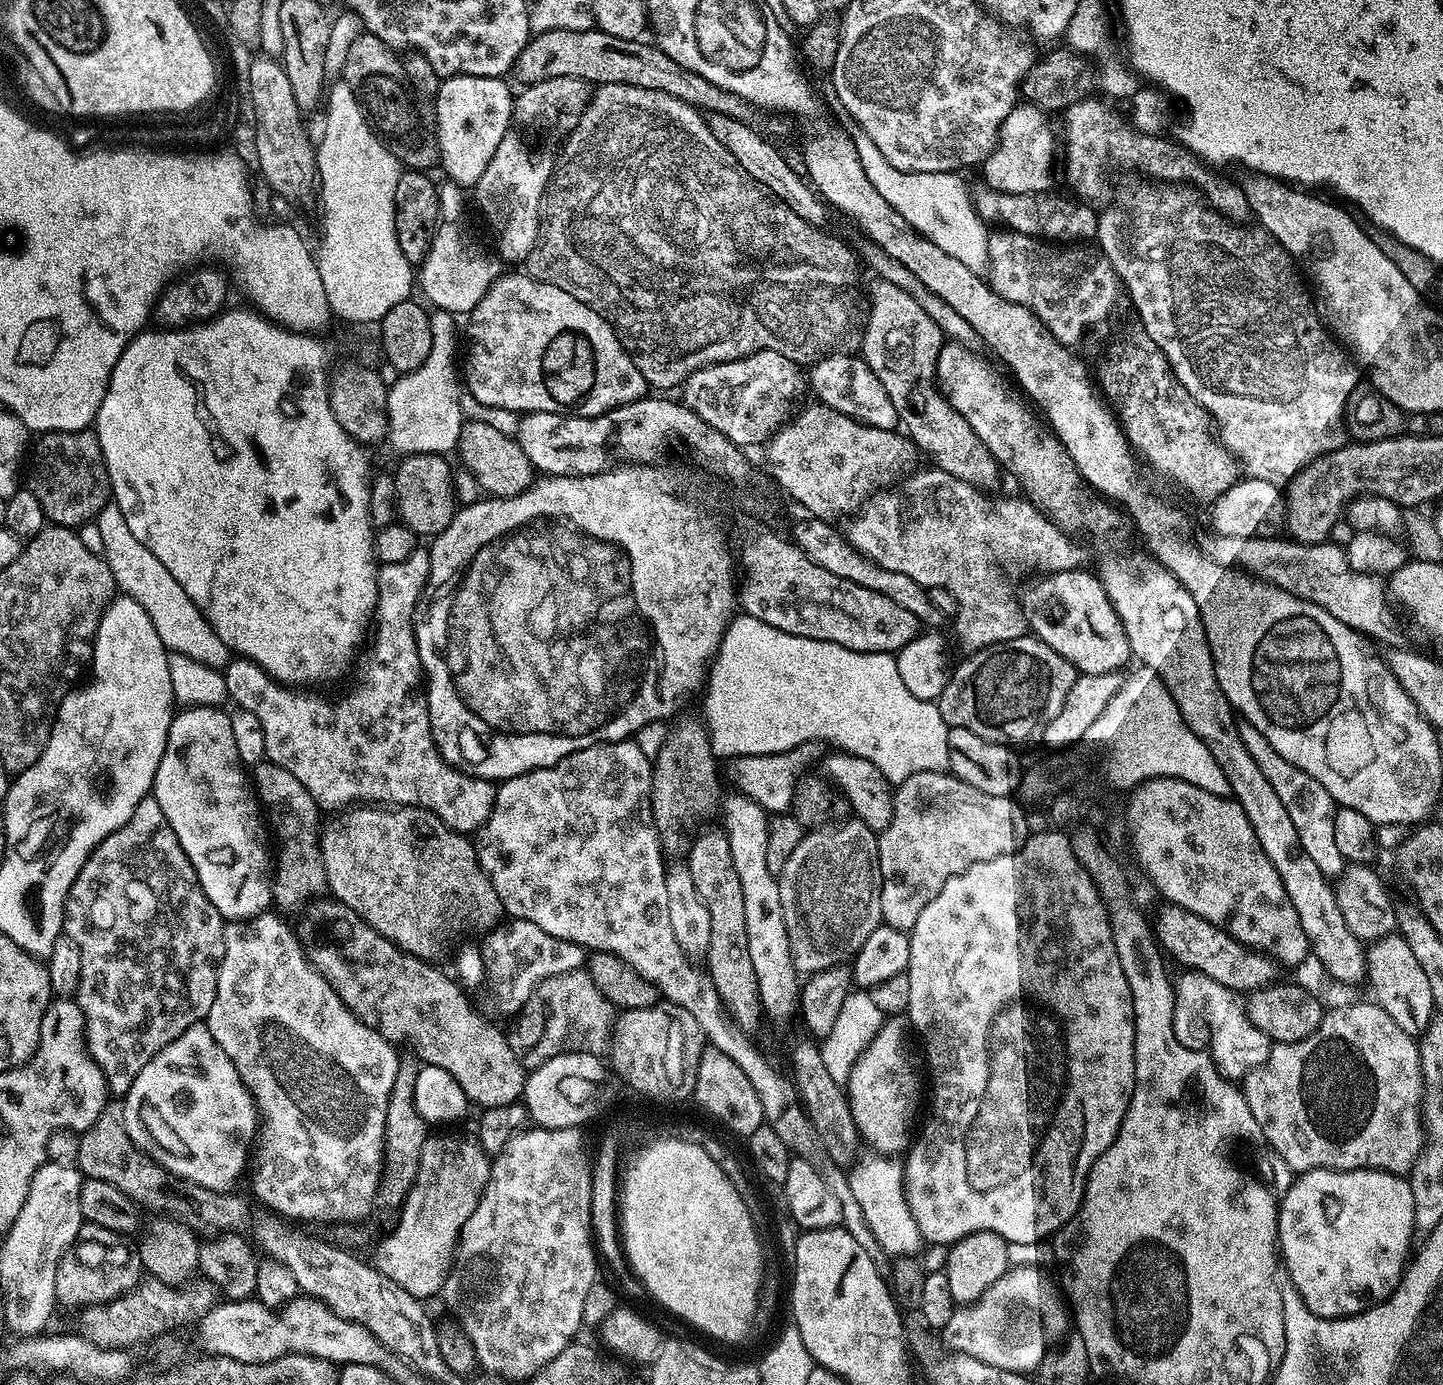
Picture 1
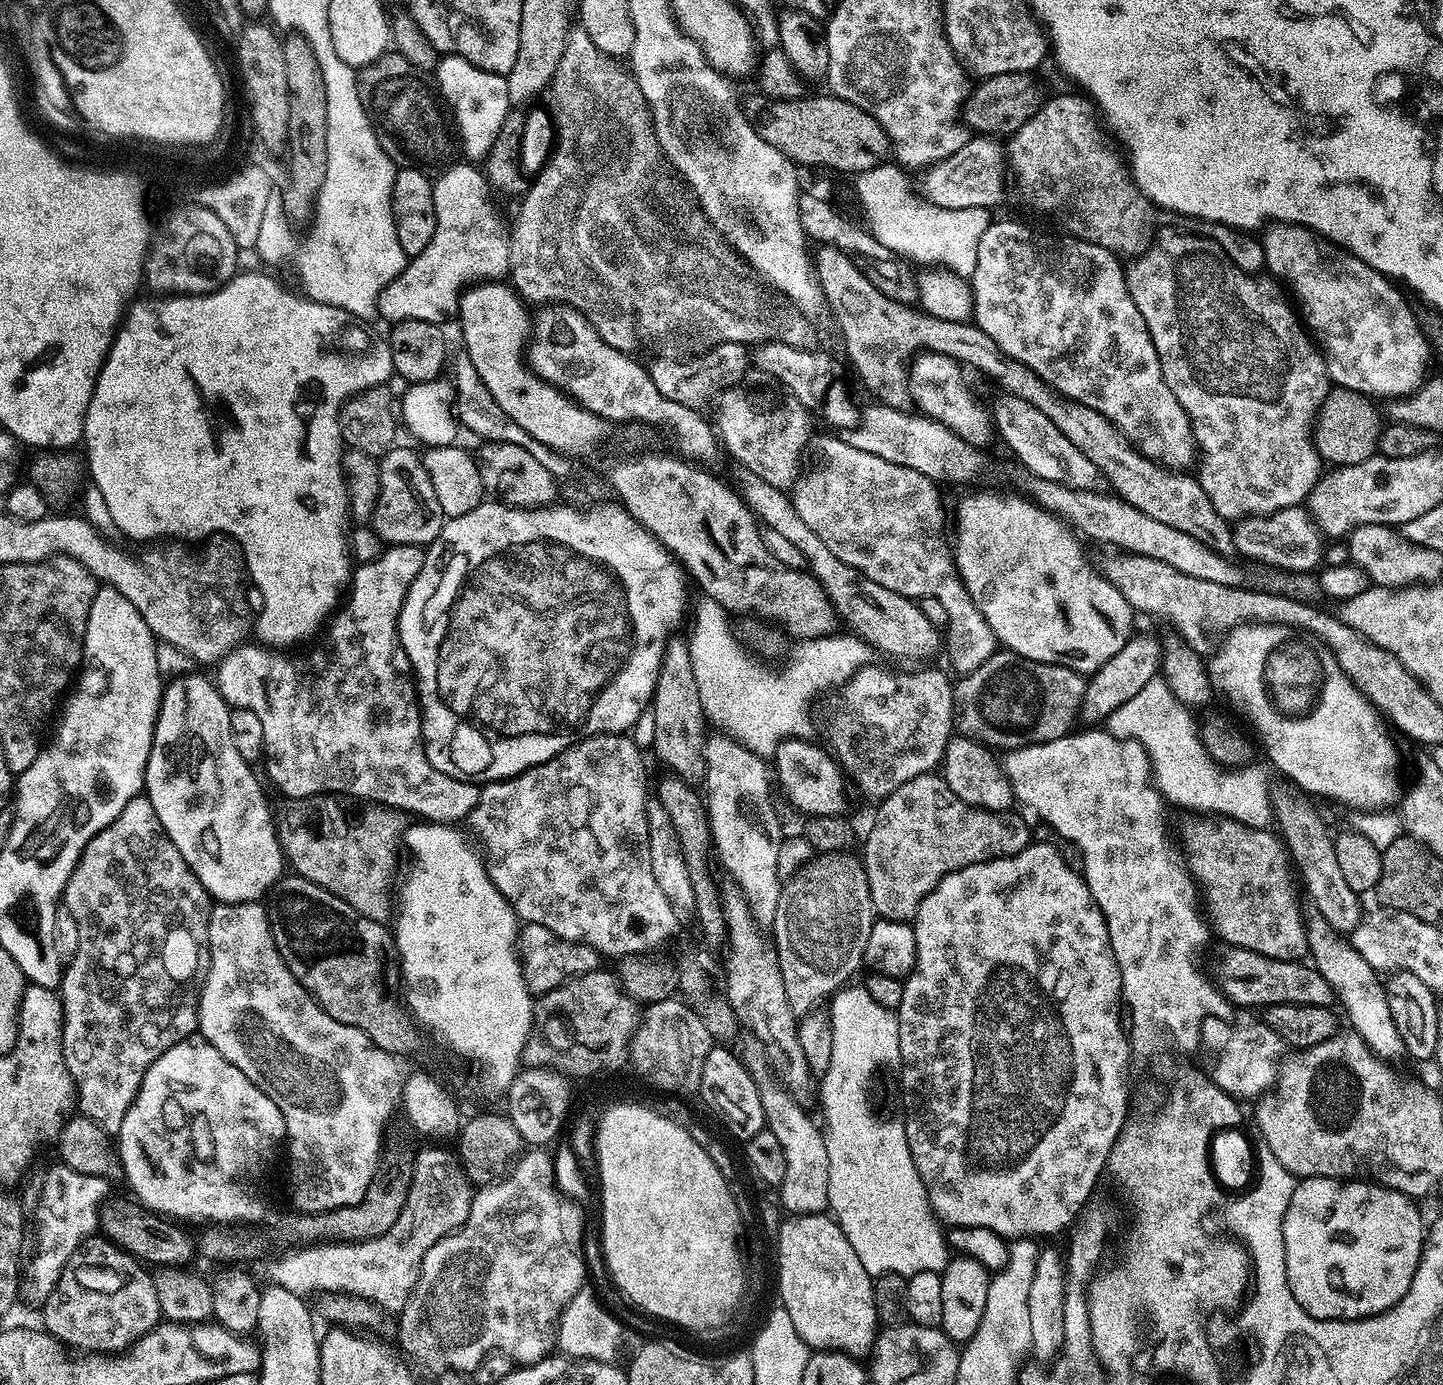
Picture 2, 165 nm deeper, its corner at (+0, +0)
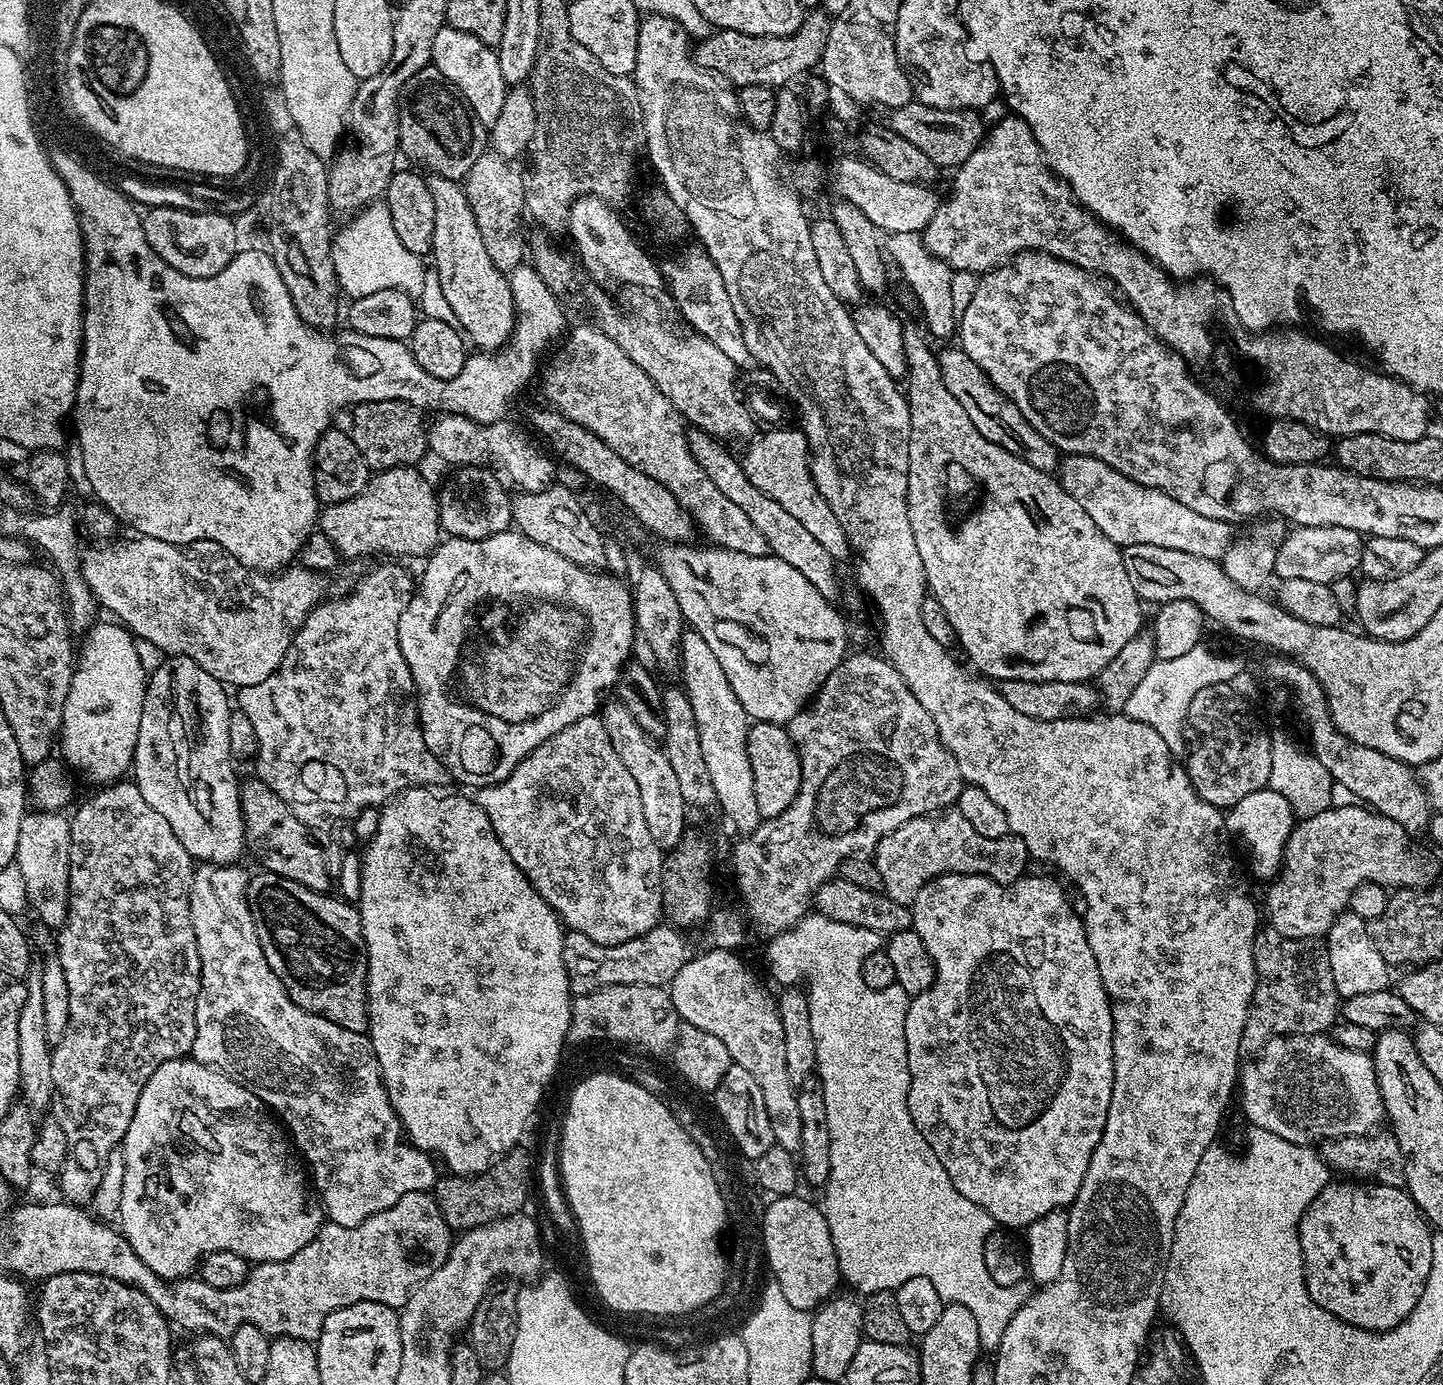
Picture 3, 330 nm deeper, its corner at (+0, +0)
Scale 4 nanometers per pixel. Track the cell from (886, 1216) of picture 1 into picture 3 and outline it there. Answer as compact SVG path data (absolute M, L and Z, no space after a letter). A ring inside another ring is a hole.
M809 914L800 919L799 927L787 928L785 932L777 932L771 937L768 944L768 960L772 963L772 976L780 986L796 986L805 980L808 983L806 995L808 997L808 1009L810 1010L810 1030L814 1030L814 1046L816 1047L816 1072L820 1078L820 1085L826 1098L826 1123L830 1126L830 1174L828 1183L823 1185L824 1204L822 1211L826 1218L826 1226L830 1226L830 1238L834 1242L834 1250L838 1258L840 1275L845 1285L857 1288L861 1297L868 1297L875 1292L890 1292L902 1286L902 1282L910 1282L910 1278L930 1278L934 1282L934 1290L938 1290L938 1298L942 1298L945 1304L957 1304L966 1306L974 1314L978 1322L978 1338L980 1347L985 1353L995 1353L1002 1342L1002 1334L1006 1334L1006 1326L1010 1326L1010 1318L1018 1314L1022 1305L1031 1298L1034 1291L1032 1280L1025 1278L1014 1286L998 1286L990 1273L986 1270L983 1258L983 1244L989 1235L997 1231L998 1225L982 1206L974 1206L970 1198L958 1194L954 1190L954 1182L950 1182L950 1174L946 1174L946 1166L938 1162L938 1154L930 1150L930 1142L918 1134L918 1126L914 1126L914 1118L910 1118L908 1109L908 1091L910 1090L910 1066L906 1058L906 1010L910 997L902 986L891 984L886 990L870 990L866 982L862 982L862 962L871 952L881 951L882 936L874 930L864 929L862 926L846 925L845 922L834 921L830 917L819 914Z

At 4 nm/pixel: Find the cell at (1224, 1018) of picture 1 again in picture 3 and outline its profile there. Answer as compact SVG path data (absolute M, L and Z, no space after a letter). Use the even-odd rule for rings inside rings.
M1324 1034L1318 1036L1276 1036L1274 1039L1265 1042L1263 1048L1255 1053L1254 1058L1249 1060L1252 1061L1249 1064L1247 1061L1238 1072L1238 1100L1240 1096L1240 1104L1244 1107L1244 1116L1249 1120L1247 1123L1251 1127L1270 1130L1270 1134L1278 1134L1278 1138L1286 1138L1286 1142L1312 1146L1315 1145L1315 1140L1327 1142L1338 1140L1342 1136L1366 1136L1375 1133L1385 1119L1386 1113L1382 1102L1382 1094L1378 1090L1378 1078L1369 1053L1350 1050Z

